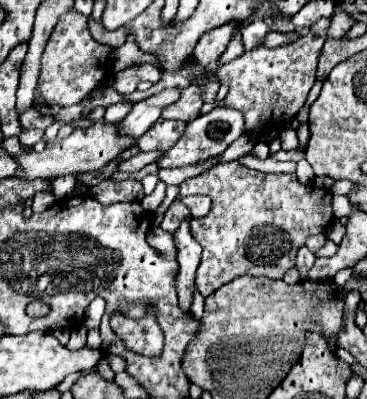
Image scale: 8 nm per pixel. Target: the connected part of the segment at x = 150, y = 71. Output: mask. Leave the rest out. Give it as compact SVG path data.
M134 64L122 72L114 72L110 76L110 86L114 90L118 90L120 94L130 94L136 90L138 82L148 80L148 82L156 84L156 82L160 82L160 76L162 76L162 72L152 64Z

